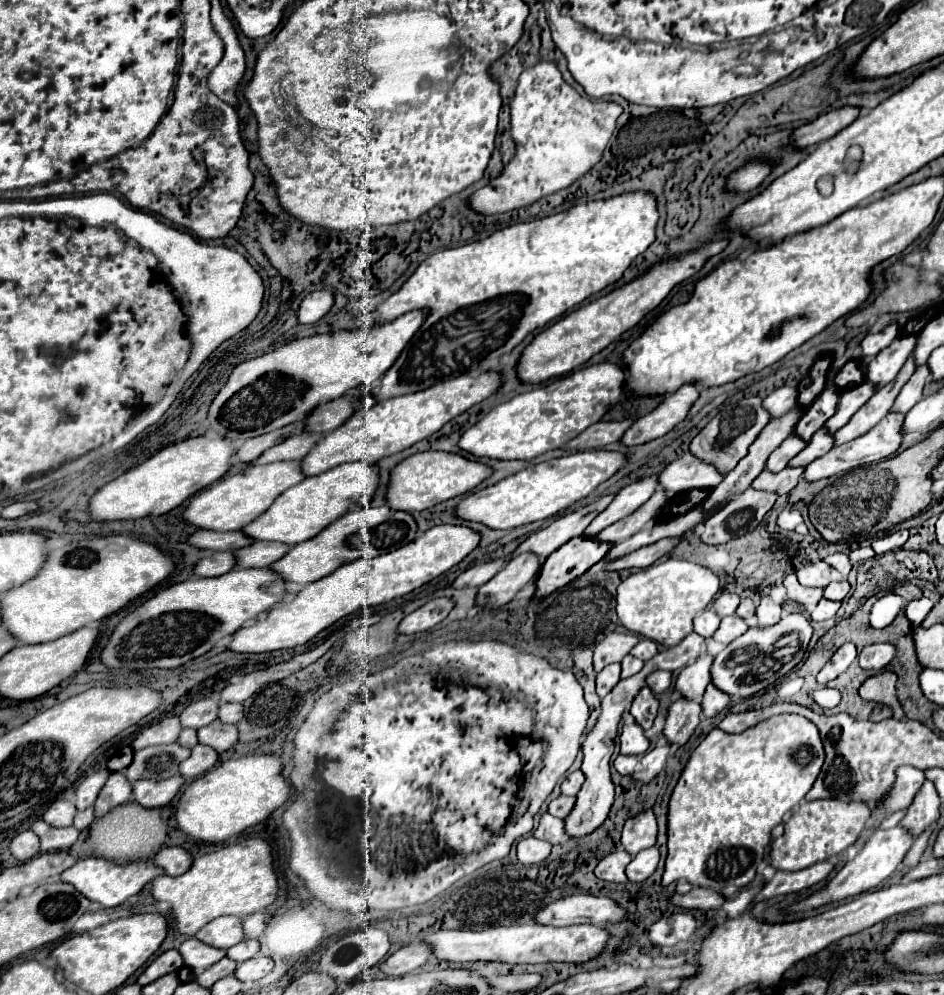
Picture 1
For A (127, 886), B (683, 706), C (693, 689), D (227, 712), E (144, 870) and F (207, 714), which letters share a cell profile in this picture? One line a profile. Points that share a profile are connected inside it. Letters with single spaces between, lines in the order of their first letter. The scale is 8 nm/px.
A E
B
C
D
F

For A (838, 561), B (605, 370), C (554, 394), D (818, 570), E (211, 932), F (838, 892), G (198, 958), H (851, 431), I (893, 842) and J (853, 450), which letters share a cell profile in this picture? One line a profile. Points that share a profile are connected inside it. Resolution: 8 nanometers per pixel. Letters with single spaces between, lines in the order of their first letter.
A
B C
D
E
F I
G
H
J

